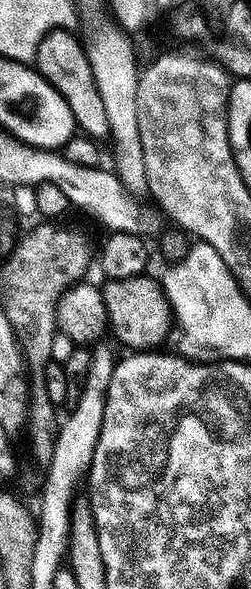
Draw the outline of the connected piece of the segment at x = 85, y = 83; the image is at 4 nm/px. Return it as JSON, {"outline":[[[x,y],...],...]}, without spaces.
{"outline":[[[54,30],[45,36],[41,45],[37,47],[35,68],[67,100],[77,119],[78,129],[94,142],[108,141],[111,133],[107,106],[103,106],[103,98],[99,94],[99,86],[91,70],[86,45],[82,42],[80,44],[73,35],[69,30]]]}

